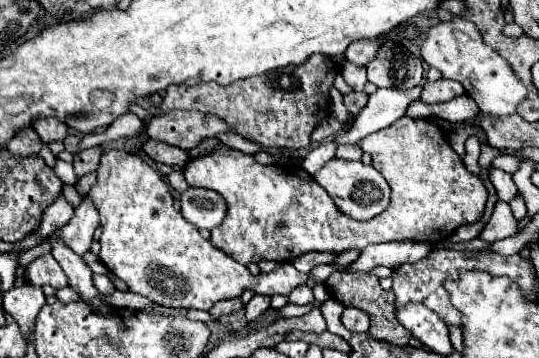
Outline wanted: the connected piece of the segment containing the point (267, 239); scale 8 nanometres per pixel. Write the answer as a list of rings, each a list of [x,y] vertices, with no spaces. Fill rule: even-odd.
[[[403,117],[395,121],[395,125],[375,131],[359,141],[361,149],[371,153],[375,169],[383,173],[391,187],[391,203],[389,207],[371,221],[355,221],[341,213],[327,191],[299,165],[259,165],[253,155],[247,155],[237,149],[229,149],[219,145],[211,155],[191,159],[185,165],[185,179],[191,187],[207,187],[223,195],[227,201],[227,217],[225,221],[211,229],[211,243],[231,255],[237,263],[249,265],[265,259],[271,261],[293,261],[295,257],[311,251],[327,251],[341,255],[347,249],[363,251],[369,245],[389,243],[389,241],[427,241],[441,243],[451,237],[451,233],[469,223],[477,223],[485,213],[487,189],[481,179],[469,173],[461,161],[461,157],[453,151],[445,131],[435,125],[431,119],[411,119]]]

